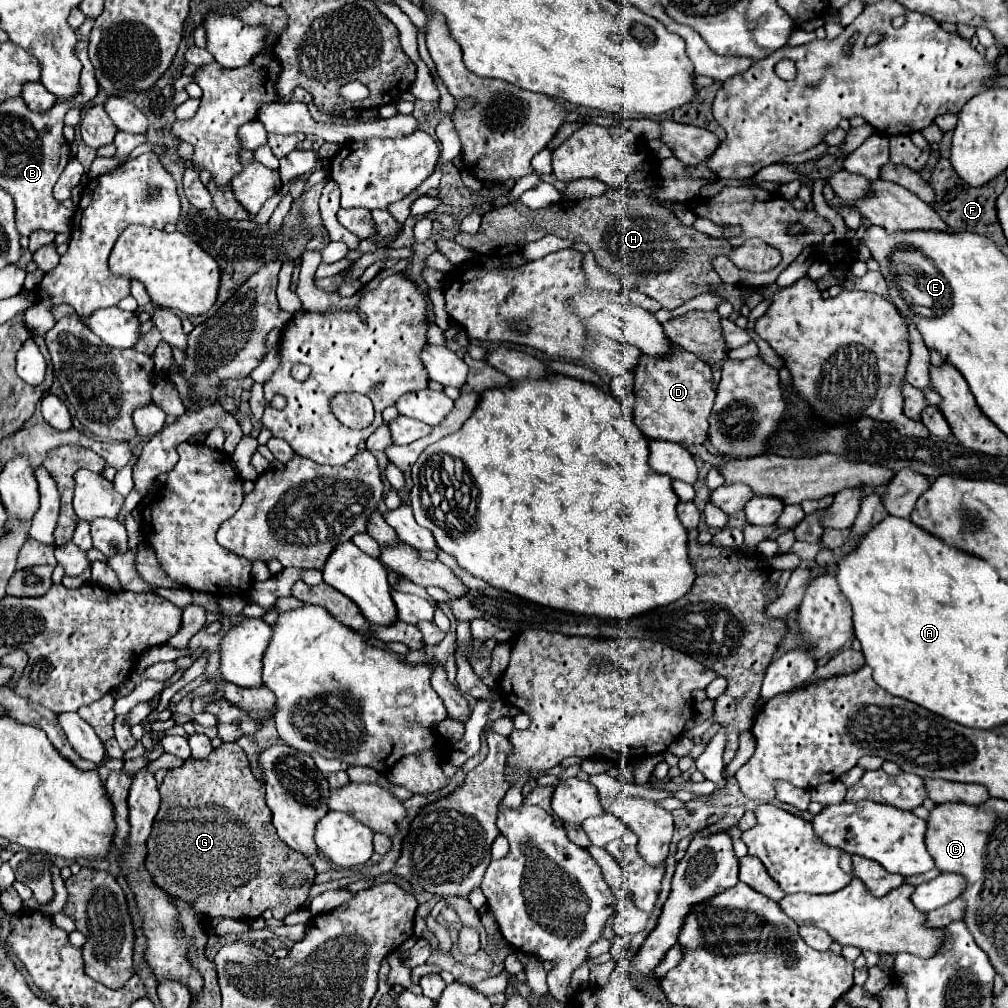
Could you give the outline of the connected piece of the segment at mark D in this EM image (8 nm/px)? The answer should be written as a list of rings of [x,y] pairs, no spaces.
[[[674,345],[672,355],[666,359],[644,357],[634,373],[634,421],[640,431],[650,439],[684,441],[690,445],[704,443],[708,439],[708,415],[714,405],[712,369],[704,365],[692,353]]]

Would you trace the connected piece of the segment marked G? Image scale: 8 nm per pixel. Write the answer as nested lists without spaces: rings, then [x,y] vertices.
[[[224,743],[220,749],[214,749],[206,759],[186,759],[182,767],[178,769],[170,769],[160,785],[160,795],[162,795],[162,803],[160,803],[160,811],[158,815],[154,817],[154,827],[152,827],[152,833],[148,837],[148,857],[146,857],[146,869],[152,873],[152,879],[156,881],[156,885],[160,885],[162,889],[166,889],[172,897],[178,897],[190,905],[194,905],[196,913],[208,913],[208,917],[230,917],[230,919],[242,919],[242,921],[248,921],[248,919],[258,919],[262,917],[262,913],[266,909],[270,909],[274,913],[276,919],[284,919],[288,913],[292,911],[298,911],[306,899],[308,899],[308,891],[312,887],[312,881],[316,877],[316,871],[312,867],[312,863],[306,859],[306,857],[300,857],[300,853],[294,853],[284,841],[280,841],[276,837],[276,829],[272,825],[272,815],[270,815],[270,809],[264,801],[264,781],[256,779],[252,769],[250,769],[250,763],[248,763],[248,757],[246,753],[236,745],[236,743]]]

